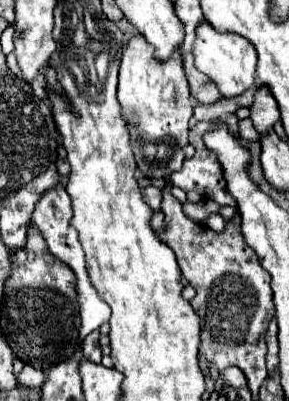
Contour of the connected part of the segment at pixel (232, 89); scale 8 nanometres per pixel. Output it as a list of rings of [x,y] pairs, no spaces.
[[[202,18],[198,28],[196,28],[196,42],[194,42],[192,54],[194,54],[196,68],[200,72],[204,72],[210,80],[216,82],[216,86],[220,88],[224,98],[238,96],[238,94],[246,92],[254,84],[254,76],[256,76],[256,50],[254,50],[254,46],[246,38],[242,38],[238,34],[216,32],[210,26],[210,22],[206,22]]]

